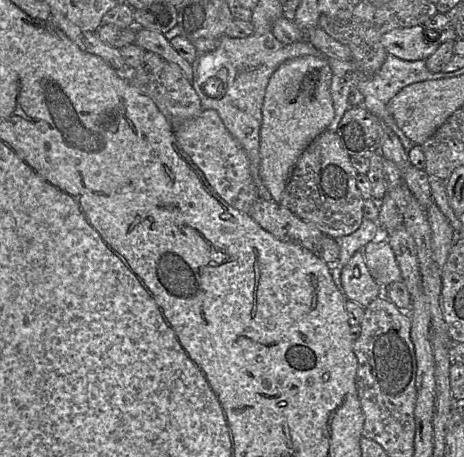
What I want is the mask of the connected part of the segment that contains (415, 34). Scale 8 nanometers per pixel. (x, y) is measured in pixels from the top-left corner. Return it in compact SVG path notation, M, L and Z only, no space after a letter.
M423 25L407 28L397 28L385 33L381 43L387 53L403 60L415 61L429 58L442 42L430 42L424 36Z

